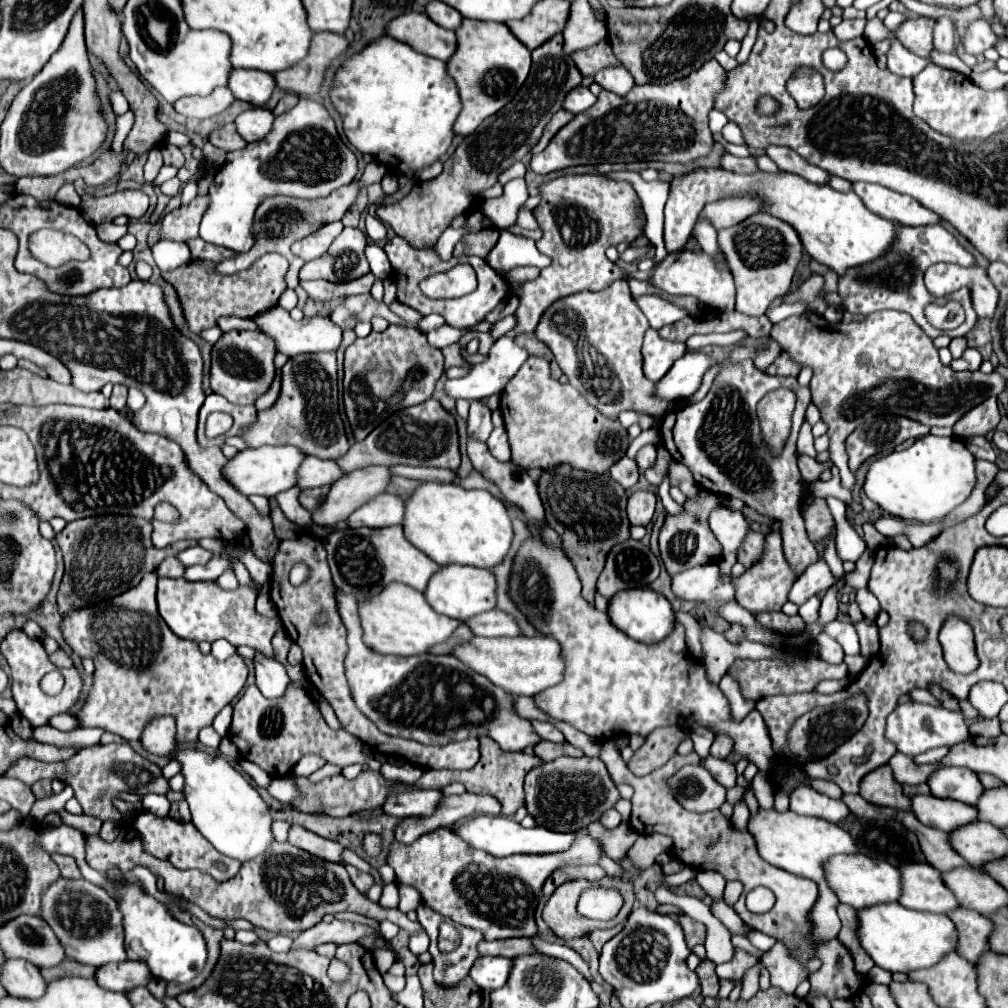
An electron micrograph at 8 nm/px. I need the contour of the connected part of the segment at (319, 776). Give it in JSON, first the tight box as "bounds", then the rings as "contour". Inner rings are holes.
{"bounds":[309,764,341,782],"contour":[[[325,764],[319,772],[315,772],[315,774],[311,774],[309,776],[309,780],[311,782],[319,782],[319,780],[323,780],[325,776],[333,776],[333,774],[339,774],[341,772],[341,768],[339,766],[333,766],[333,764]]]}

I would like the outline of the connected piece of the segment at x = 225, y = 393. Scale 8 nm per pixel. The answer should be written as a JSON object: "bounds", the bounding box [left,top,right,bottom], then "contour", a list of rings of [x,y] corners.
{"bounds":[211,332,275,404],"contour":[[[225,332],[223,338],[213,346],[211,362],[211,388],[215,394],[227,398],[233,404],[255,404],[265,394],[275,378],[275,340],[263,332]]]}

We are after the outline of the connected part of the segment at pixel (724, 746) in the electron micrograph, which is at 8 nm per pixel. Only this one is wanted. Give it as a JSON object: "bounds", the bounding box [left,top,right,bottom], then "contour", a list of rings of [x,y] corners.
{"bounds":[709,736,733,760],"contour":[[[717,736],[717,738],[713,740],[713,744],[711,744],[711,752],[709,752],[709,754],[715,756],[715,758],[725,760],[725,758],[729,756],[731,748],[733,748],[733,742],[731,742],[727,736]]]}

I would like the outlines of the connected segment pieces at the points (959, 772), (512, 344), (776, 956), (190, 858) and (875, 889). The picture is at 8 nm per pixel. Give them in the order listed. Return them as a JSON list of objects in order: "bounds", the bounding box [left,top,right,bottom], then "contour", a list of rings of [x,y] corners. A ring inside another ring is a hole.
[{"bounds":[929,768,985,804],"contour":[[[939,768],[929,778],[929,788],[935,798],[951,798],[959,800],[963,804],[977,804],[981,794],[985,792],[985,786],[981,784],[977,772],[969,768]]]},{"bounds":[445,336,529,400],"contour":[[[501,336],[493,348],[489,350],[487,354],[487,360],[483,364],[475,364],[473,370],[463,376],[463,378],[457,378],[457,380],[447,380],[445,382],[445,394],[451,396],[453,400],[459,400],[459,398],[465,398],[465,400],[481,400],[481,398],[487,398],[487,396],[493,396],[493,394],[499,394],[505,384],[517,374],[517,370],[521,368],[521,364],[529,358],[529,352],[521,346],[517,346],[515,338],[511,336]]]},{"bounds":[761,942,821,994],"contour":[[[777,942],[769,952],[765,952],[761,962],[771,974],[771,986],[781,988],[785,994],[793,994],[797,984],[803,982],[811,970],[817,970],[821,966],[819,960],[809,960],[805,968],[789,954],[785,944],[781,942]]]},{"bounds":[131,812,241,882],"contour":[[[141,812],[141,814],[135,816],[131,828],[137,832],[137,836],[139,836],[145,852],[149,852],[149,854],[155,856],[155,858],[169,860],[169,862],[175,864],[175,868],[179,868],[179,870],[191,870],[191,868],[195,868],[195,870],[201,870],[203,874],[213,876],[217,882],[225,882],[225,880],[233,878],[233,876],[239,872],[239,868],[241,868],[241,862],[239,862],[239,860],[233,860],[233,858],[229,858],[229,856],[221,856],[221,852],[217,852],[217,850],[201,836],[201,832],[199,832],[191,822],[175,820],[175,818],[171,818],[171,816],[161,818],[161,816],[155,816],[155,814],[151,814],[151,812]],[[213,860],[225,862],[225,864],[227,864],[227,870],[225,870],[225,872],[217,870],[217,868],[213,866]]]},{"bounds":[825,854,901,910],"contour":[[[865,854],[833,856],[833,860],[829,860],[829,868],[825,868],[825,872],[829,872],[829,884],[833,884],[833,890],[837,892],[839,900],[843,904],[853,906],[855,910],[863,910],[863,908],[877,906],[877,904],[897,902],[901,896],[899,868],[895,868],[889,862],[879,860],[879,858],[869,858]]]}]

